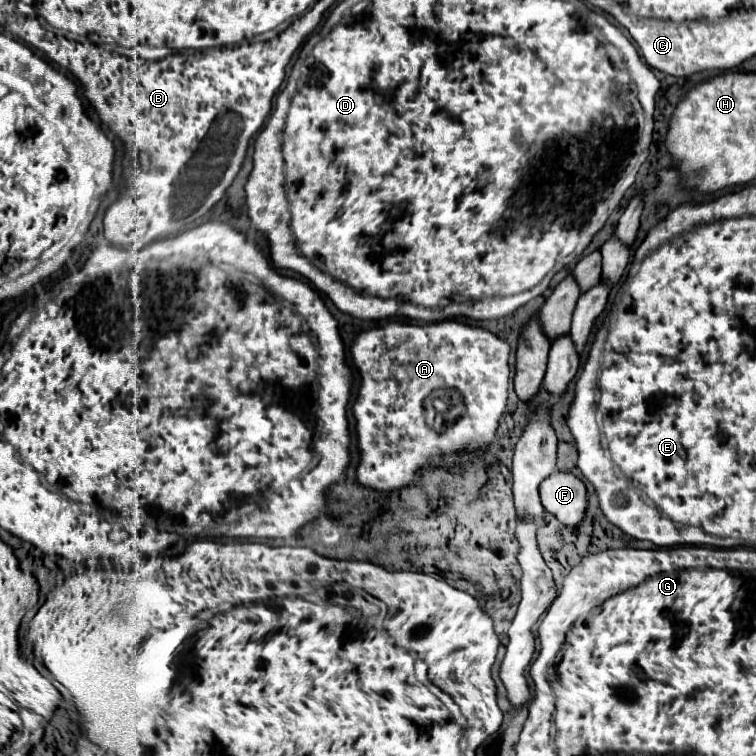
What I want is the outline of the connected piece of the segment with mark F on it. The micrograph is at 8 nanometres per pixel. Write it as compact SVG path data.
M555 472L539 486L543 508L567 526L573 526L583 518L587 508L585 494L585 484L571 472Z

